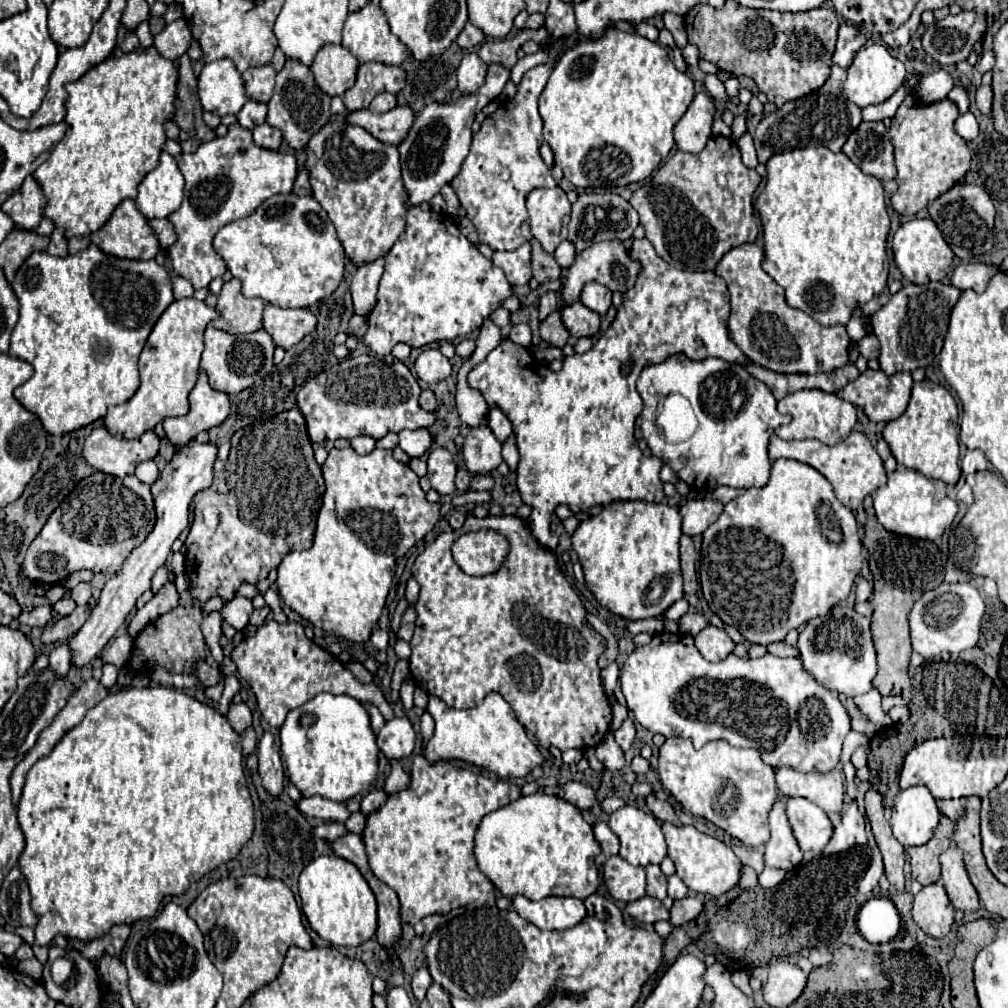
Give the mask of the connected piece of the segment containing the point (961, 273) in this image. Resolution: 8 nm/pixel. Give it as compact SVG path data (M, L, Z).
M978 262L960 264L950 274L950 284L958 286L958 290L974 290L974 292L982 294L994 272L996 272L996 266L988 266L988 264L978 264Z

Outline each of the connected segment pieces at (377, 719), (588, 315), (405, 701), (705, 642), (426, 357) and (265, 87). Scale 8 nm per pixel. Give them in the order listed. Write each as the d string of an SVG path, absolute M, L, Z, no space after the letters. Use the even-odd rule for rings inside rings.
M366 706L366 710L368 710L368 714L370 714L370 722L372 722L372 730L374 730L374 734L378 734L380 732L380 728L384 726L384 718L382 718L382 714L378 712L378 708L376 706Z
M572 302L562 308L562 322L568 332L576 338L594 336L600 330L600 314L582 306L582 302Z
M404 681L400 688L400 701L403 705L404 710L410 710L414 706L413 694L415 685L412 682Z
M706 626L696 636L696 648L710 662L724 660L734 650L734 646L736 644L732 642L732 638L724 630L720 630L716 626Z
M432 348L422 350L422 354L416 358L414 368L416 368L418 378L428 384L436 384L436 382L448 378L452 372L448 358L442 356L440 350L432 350Z
M264 64L258 68L250 68L242 74L242 78L246 80L246 92L252 100L260 100L260 102L268 102L272 98L272 90L274 90L274 76L276 70L272 64Z

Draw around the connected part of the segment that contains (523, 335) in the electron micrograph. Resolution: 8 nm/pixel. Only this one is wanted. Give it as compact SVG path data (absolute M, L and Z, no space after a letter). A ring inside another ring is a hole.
M516 324L516 326L512 326L508 338L510 338L512 342L520 344L520 346L530 348L530 346L532 346L532 328L530 328L528 324Z

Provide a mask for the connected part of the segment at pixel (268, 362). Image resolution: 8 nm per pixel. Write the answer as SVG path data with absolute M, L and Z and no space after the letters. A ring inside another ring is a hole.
M208 326L208 330L204 332L204 344L206 344L206 348L202 352L200 368L208 374L210 386L214 390L220 390L226 394L238 394L238 392L250 388L254 382L262 380L274 368L274 348L276 346L264 328L258 332L252 332L252 334L232 336L224 330L216 330L216 328Z

